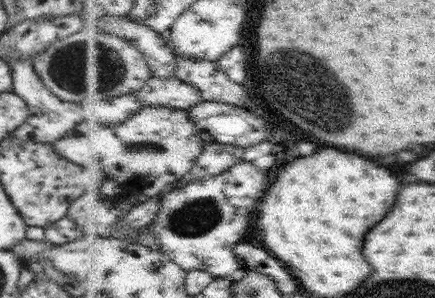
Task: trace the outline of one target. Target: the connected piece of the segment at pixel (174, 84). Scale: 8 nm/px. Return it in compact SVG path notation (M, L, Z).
M154 76L153 80L138 92L140 99L144 101L144 106L166 105L190 110L205 101L202 89L181 80L179 76L170 79L157 77Z

